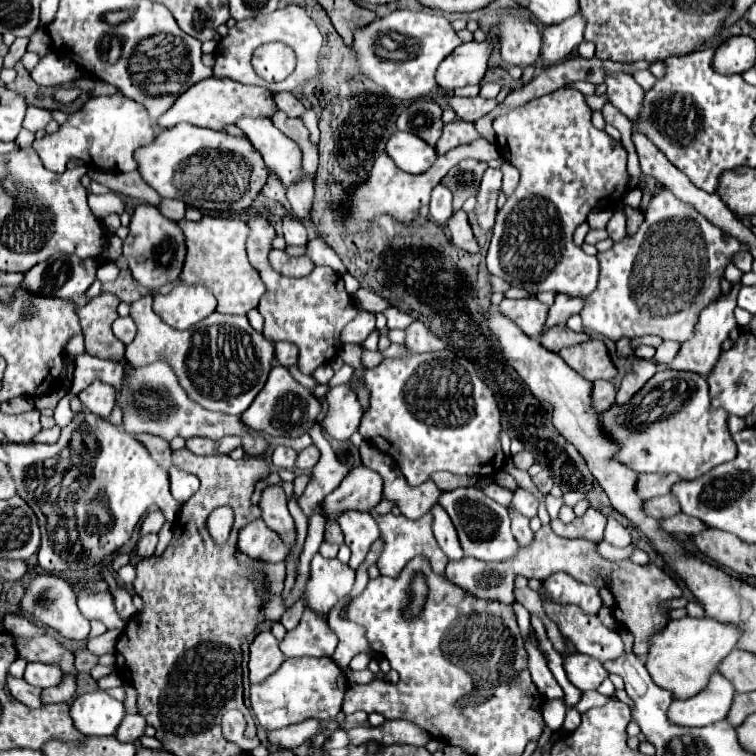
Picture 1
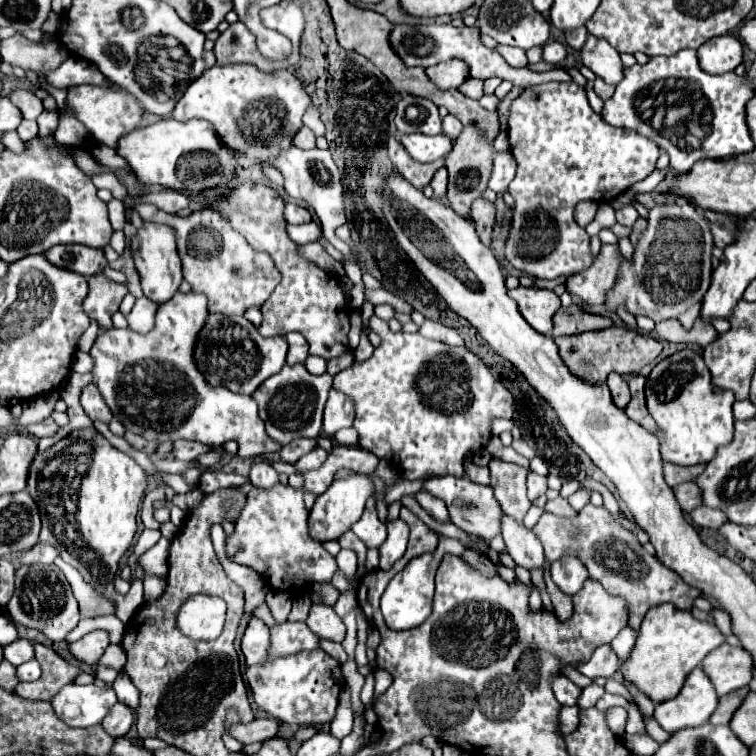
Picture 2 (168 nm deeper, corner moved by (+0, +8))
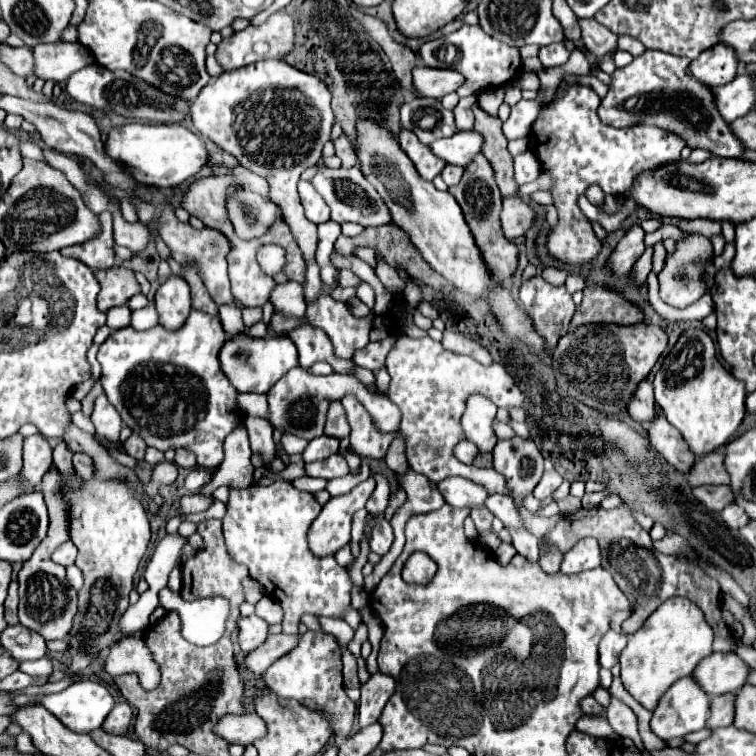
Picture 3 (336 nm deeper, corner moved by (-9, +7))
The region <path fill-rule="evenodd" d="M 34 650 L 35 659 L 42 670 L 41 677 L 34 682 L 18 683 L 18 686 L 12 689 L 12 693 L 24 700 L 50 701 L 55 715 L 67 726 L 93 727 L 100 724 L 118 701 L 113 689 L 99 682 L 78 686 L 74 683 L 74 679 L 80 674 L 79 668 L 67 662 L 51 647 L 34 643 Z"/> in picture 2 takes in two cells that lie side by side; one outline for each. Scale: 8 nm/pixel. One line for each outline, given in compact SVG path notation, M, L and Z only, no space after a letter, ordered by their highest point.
M34 643L35 659L42 670L41 677L34 682L18 683L12 693L24 700L50 701L63 686L74 683L80 669L59 656L51 647Z
M99 682L63 686L50 700L55 715L70 727L93 727L100 724L117 703L112 688Z

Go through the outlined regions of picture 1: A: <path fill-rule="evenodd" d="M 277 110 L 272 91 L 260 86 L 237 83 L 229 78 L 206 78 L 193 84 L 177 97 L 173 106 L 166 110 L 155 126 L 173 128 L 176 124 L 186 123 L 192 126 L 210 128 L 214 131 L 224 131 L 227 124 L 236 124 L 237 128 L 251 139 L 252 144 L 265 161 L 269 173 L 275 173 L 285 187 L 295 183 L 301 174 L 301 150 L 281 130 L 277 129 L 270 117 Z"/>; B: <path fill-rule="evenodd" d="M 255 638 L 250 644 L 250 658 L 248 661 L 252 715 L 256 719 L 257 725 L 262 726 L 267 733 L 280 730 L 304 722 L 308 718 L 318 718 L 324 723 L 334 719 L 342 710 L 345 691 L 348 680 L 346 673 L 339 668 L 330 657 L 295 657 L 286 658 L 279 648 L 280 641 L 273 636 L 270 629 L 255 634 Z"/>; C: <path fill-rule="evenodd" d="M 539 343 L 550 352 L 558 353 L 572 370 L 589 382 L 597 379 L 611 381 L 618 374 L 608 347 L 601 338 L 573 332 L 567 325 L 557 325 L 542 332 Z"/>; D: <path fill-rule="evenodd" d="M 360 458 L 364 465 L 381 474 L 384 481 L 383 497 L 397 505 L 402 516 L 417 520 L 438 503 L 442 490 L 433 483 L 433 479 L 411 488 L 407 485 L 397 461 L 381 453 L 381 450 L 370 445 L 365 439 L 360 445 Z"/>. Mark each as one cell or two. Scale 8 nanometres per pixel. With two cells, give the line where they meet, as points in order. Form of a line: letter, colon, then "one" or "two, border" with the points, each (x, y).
A: two, border (269, 118), (262, 115), (244, 114), (235, 121), (236, 123)
B: two, border (286, 658), (263, 681), (252, 685)
C: two, border (592, 337), (580, 343), (568, 345), (559, 353)
D: one

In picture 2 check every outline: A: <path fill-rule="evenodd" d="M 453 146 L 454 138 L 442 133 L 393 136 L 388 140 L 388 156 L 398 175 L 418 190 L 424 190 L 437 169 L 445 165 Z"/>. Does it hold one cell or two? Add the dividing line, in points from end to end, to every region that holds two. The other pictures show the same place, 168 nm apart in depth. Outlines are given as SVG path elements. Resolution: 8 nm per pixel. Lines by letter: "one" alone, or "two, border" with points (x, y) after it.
A: two, border (399, 138), (405, 149), (418, 161), (430, 162), (441, 157), (445, 159)

